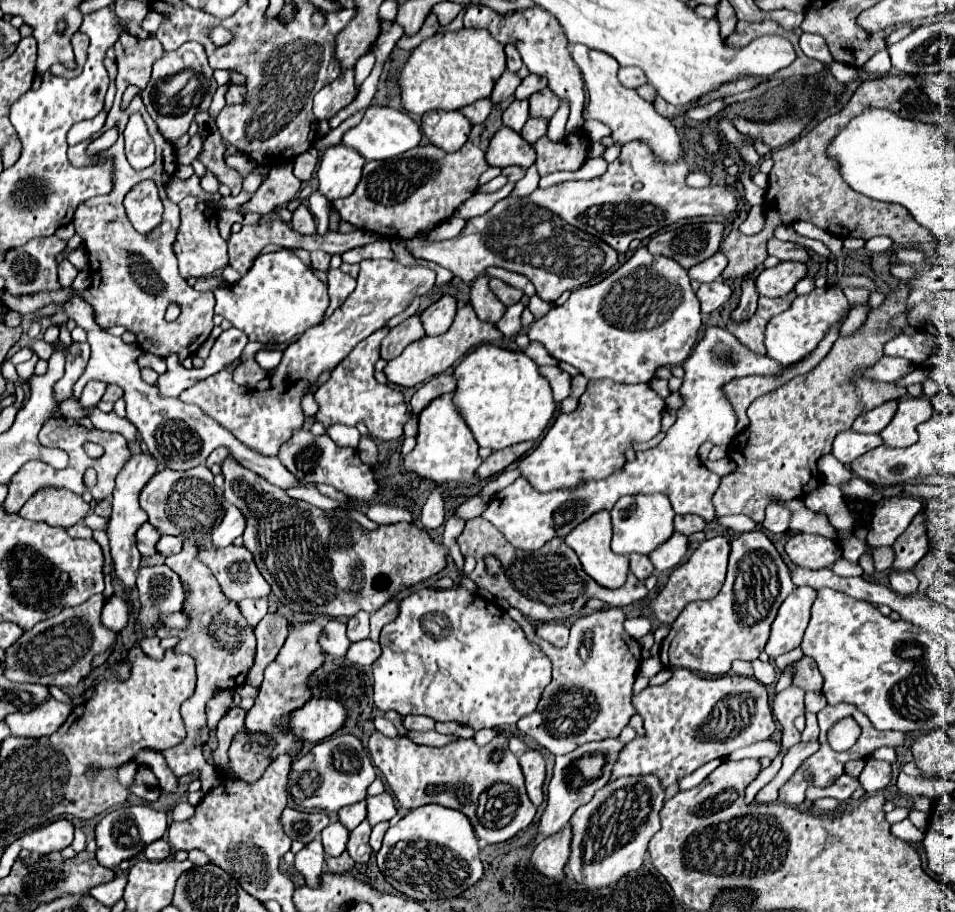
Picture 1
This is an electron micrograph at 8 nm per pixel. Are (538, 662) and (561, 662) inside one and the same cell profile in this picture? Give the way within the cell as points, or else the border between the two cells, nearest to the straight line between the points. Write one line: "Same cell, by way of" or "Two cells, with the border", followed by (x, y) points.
Two cells, with the border (510, 616), (522, 627), (527, 638), (532, 643), (541, 646), (542, 651), (549, 657), (552, 664), (551, 683), (544, 689), (536, 710), (526, 716)

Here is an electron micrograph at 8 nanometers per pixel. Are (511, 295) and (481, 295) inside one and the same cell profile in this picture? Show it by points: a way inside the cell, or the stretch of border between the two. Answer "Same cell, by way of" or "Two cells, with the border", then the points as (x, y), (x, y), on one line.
Two cells, with the border (491, 278), (489, 286), (492, 290), (492, 293), (494, 293), (494, 295), (496, 295), (496, 297), (498, 297), (498, 299), (507, 308)

